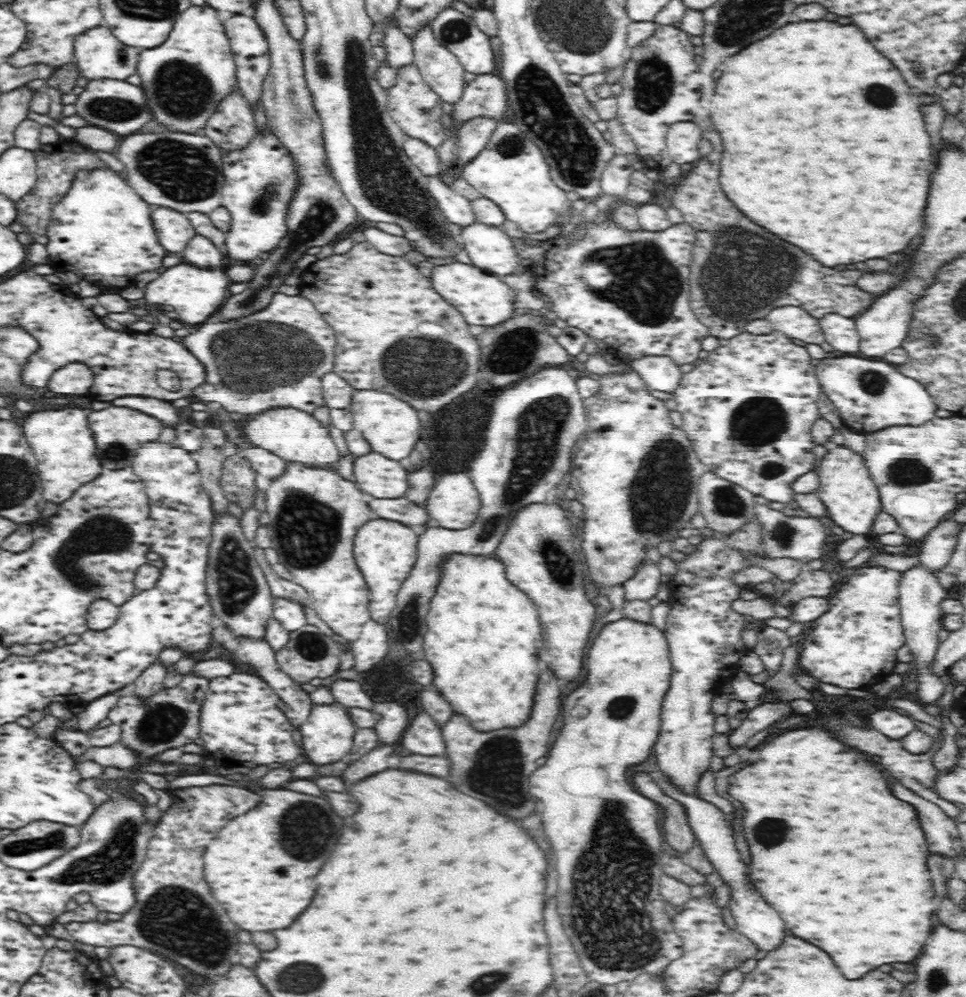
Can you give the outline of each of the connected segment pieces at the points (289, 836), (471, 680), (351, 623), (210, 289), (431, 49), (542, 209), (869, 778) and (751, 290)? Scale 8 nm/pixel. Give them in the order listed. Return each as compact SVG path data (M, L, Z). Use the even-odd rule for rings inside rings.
M256 786L254 790L262 796L260 806L230 820L218 838L204 849L202 861L206 882L232 922L248 932L270 932L286 928L286 924L298 918L296 914L302 914L310 906L314 876L332 854L344 820L334 814L324 798L292 790L258 790ZM274 812L280 812L282 836L278 830L278 814Z
M451 553L442 560L440 580L426 616L428 632L423 634L422 657L426 654L426 660L434 668L434 686L438 686L456 712L470 718L472 726L482 732L520 726L528 720L534 704L542 628L538 628L534 604L518 590L507 579L505 566L496 556Z
M290 461L285 471L265 490L265 499L265 510L270 516L271 546L278 553L279 562L292 573L293 581L304 587L310 597L310 606L334 633L346 641L358 640L362 625L371 619L370 597L366 581L352 554L352 540L363 524L377 518L369 507L368 497L355 482L340 477L335 468L306 467L298 461Z
M179 263L174 267L160 271L159 278L147 284L145 300L152 306L164 304L164 306L174 306L176 312L182 310L182 314L178 314L178 320L186 322L186 325L194 326L198 322L204 322L210 314L214 314L216 310L220 309L220 306L223 306L224 294L226 294L226 288L228 288L230 281L221 268L194 270L192 264Z
M430 26L420 29L411 40L414 49L415 59L413 63L420 69L422 79L432 88L443 102L450 104L457 103L463 95L464 88L464 68L458 57L450 52L446 47L440 46Z
M512 120L498 122L486 148L472 160L459 164L462 178L482 197L493 200L505 218L518 224L522 232L544 232L564 211L568 195L551 178L550 167L543 152Z
M824 726L816 728L798 728L798 730L788 730L774 740L766 742L760 748L762 756L758 762L738 770L729 779L728 794L744 804L744 834L747 838L752 855L749 861L749 876L754 887L763 899L784 918L786 930L790 930L794 936L800 936L808 940L810 944L820 946L826 950L834 962L838 964L840 972L848 980L856 980L866 972L882 966L882 964L892 964L892 962L912 962L923 952L923 947L928 941L926 936L930 932L930 918L934 912L934 888L930 886L930 872L928 872L928 848L926 840L922 836L922 828L918 828L918 820L914 820L914 808L910 804L902 804L902 800L894 800L890 792L886 792L886 780L882 774L874 768L874 764L868 760L866 754L856 752L848 748L844 742L834 738Z
M714 150L708 158L698 160L686 177L673 186L672 205L682 213L684 221L695 231L695 246L690 286L690 306L695 316L710 330L710 335L720 339L730 339L746 332L747 324L756 319L765 319L770 310L780 306L802 306L814 318L822 319L826 314L836 313L853 319L866 311L876 296L862 291L857 281L861 278L859 270L836 270L826 272L826 268L818 268L810 256L802 256L794 244L786 244L786 240L778 240L778 236L770 236L770 232L762 232L762 228L754 228L754 224L746 224L734 208L730 208L730 200L722 196L722 188L718 188L718 168L720 168L722 152Z

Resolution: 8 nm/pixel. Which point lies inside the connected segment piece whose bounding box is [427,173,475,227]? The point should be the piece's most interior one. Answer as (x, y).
(455, 208)

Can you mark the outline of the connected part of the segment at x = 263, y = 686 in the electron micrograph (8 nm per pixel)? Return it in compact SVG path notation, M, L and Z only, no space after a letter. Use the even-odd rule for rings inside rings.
M238 671L230 676L222 676L209 681L210 690L205 692L206 700L200 712L200 738L204 740L204 748L218 760L228 762L250 762L256 764L272 764L272 762L290 762L300 756L300 748L294 740L293 724L288 724L288 718L278 709L278 696L270 685L258 674Z

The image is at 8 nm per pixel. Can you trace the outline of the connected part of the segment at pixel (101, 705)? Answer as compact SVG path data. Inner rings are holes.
M130 683L129 686L118 688L118 691L110 692L96 700L92 700L81 714L75 716L72 726L75 729L82 730L82 732L89 733L90 728L94 728L98 722L108 716L110 708L118 702L119 698L132 695L133 690L133 683Z

